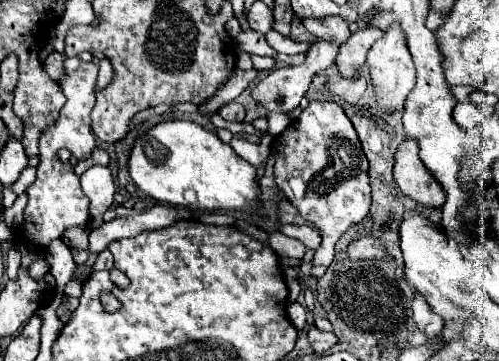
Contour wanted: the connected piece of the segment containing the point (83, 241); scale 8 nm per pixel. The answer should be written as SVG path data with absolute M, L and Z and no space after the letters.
M72 227L72 231L66 231L66 235L62 235L62 241L68 247L88 249L88 235L90 235L88 227Z

